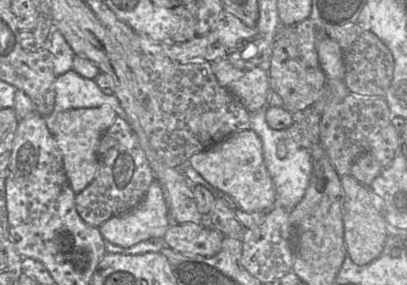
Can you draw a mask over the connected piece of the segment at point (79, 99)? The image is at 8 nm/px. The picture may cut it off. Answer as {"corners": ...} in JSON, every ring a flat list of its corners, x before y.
{"corners":[[73,70,56,76,54,88,56,93,54,109,50,115,45,117,50,133,57,114,70,109,108,105,116,112,118,117,127,119,119,100,114,94,104,94,95,80,84,78]]}

